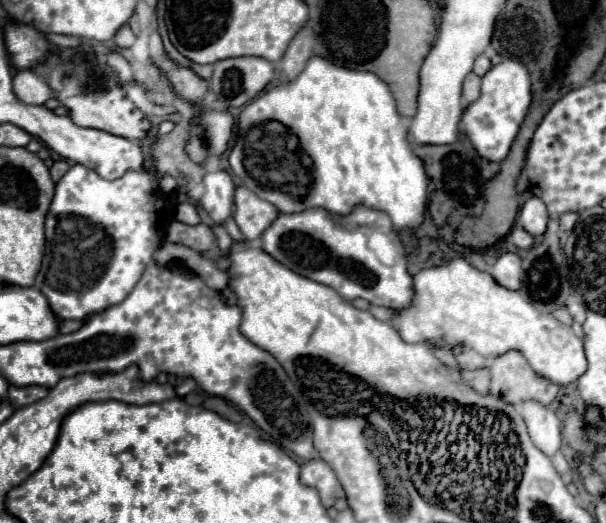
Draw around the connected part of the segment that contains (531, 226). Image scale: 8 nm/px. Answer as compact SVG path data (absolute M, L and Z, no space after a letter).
M530 196L522 208L520 208L520 214L518 214L518 220L522 224L522 228L526 232L530 232L532 236L542 236L546 232L546 222L548 222L548 212L546 212L546 206L542 204L540 198L536 196Z

